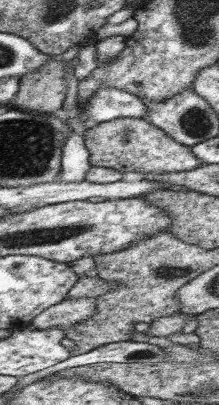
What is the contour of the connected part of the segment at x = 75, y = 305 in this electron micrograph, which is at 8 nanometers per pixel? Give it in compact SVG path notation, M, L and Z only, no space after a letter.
M65 297L61 302L41 311L29 328L42 331L48 328L68 330L70 326L90 318L95 311L95 298L70 299Z

